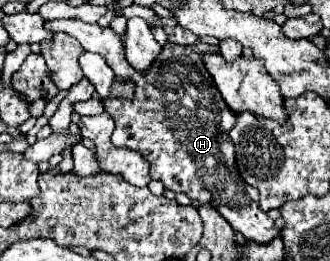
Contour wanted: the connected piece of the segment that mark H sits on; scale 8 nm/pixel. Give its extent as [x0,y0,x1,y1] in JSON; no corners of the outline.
[45,19,279,243]

